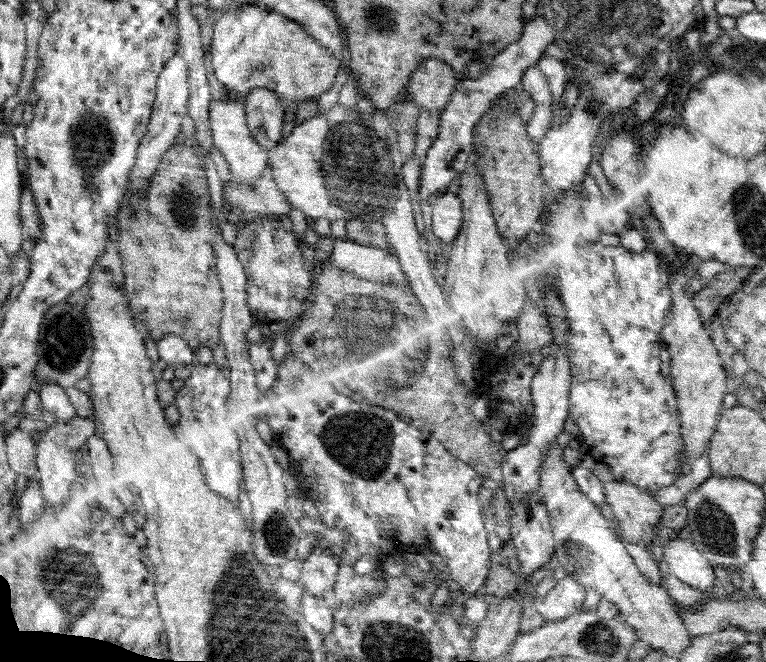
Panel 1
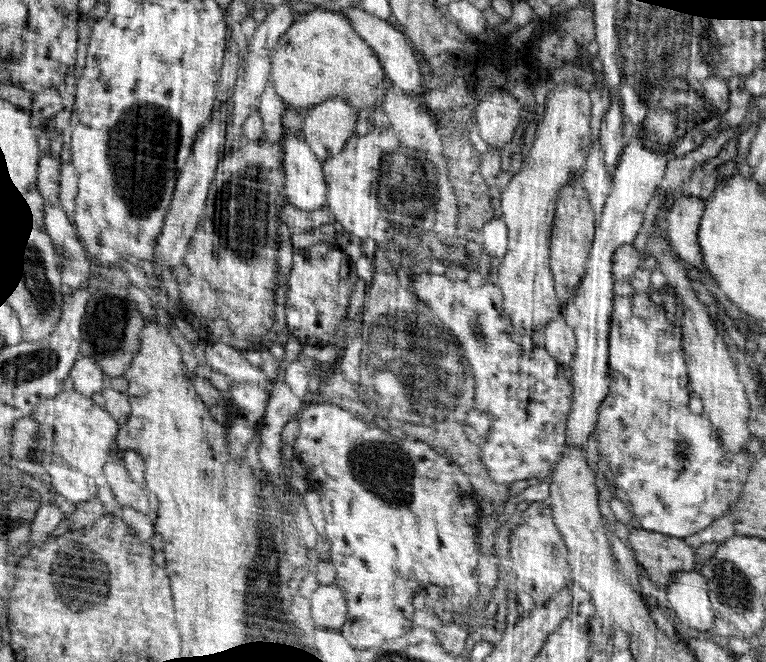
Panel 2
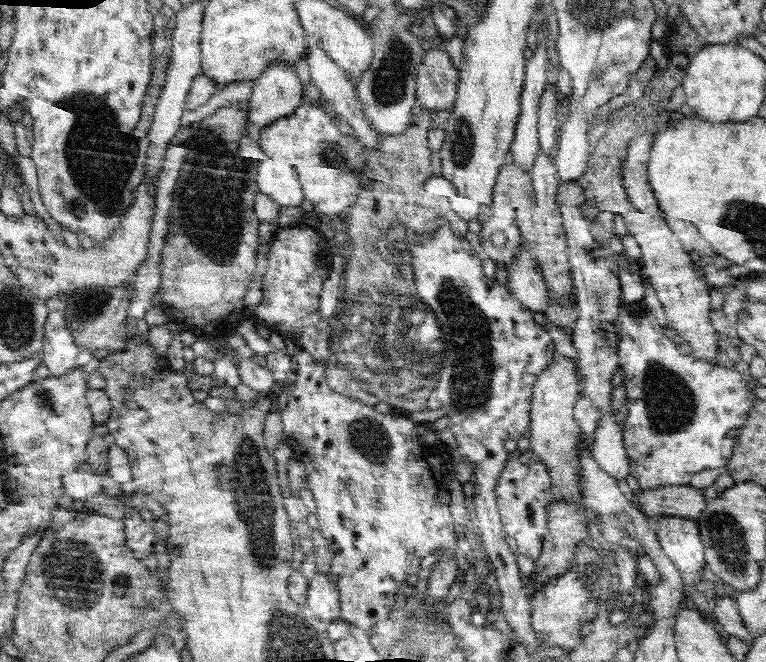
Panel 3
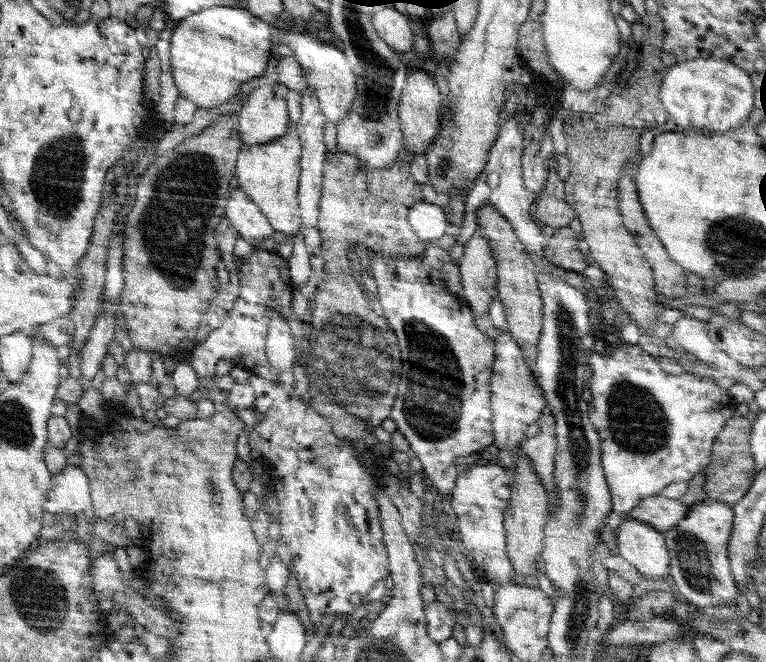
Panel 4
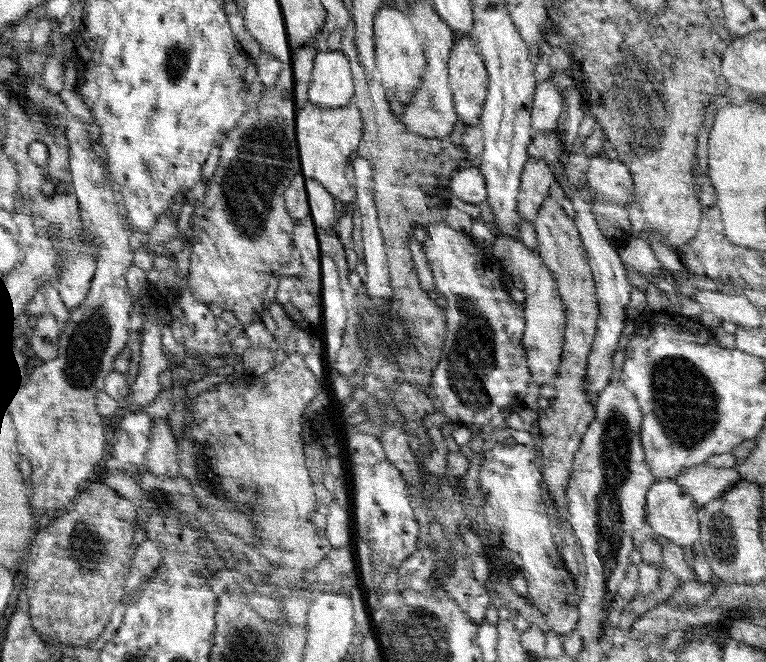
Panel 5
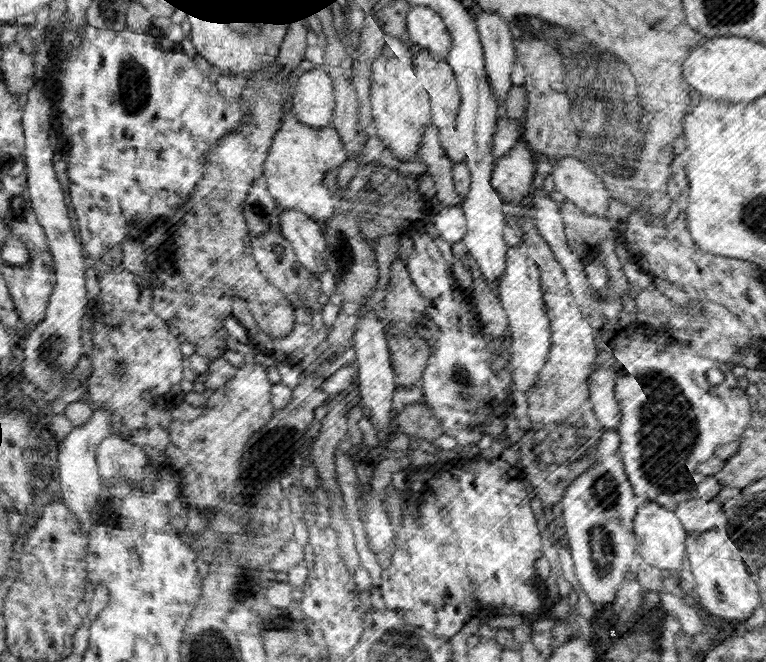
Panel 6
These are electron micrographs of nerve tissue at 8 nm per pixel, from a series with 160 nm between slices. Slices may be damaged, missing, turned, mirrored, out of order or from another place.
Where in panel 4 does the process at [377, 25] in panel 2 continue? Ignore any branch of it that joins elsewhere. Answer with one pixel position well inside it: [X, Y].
[326, 69]

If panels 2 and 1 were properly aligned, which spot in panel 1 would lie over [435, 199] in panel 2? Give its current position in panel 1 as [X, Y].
[382, 175]

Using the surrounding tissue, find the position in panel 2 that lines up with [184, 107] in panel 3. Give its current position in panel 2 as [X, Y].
[248, 124]

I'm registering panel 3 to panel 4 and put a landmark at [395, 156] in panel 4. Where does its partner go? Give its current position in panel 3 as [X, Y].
[414, 131]

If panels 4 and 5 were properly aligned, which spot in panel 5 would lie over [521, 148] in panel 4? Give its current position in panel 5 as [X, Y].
[575, 115]

